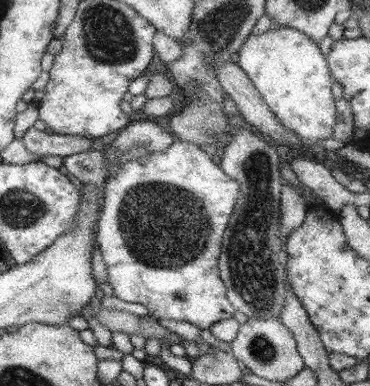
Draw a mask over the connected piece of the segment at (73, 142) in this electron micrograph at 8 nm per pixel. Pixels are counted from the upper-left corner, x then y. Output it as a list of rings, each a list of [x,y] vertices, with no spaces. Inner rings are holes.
[[[34,127],[26,132],[22,139],[26,149],[36,157],[55,156],[65,158],[72,154],[80,154],[90,150],[93,139],[84,139],[82,136],[68,136],[60,134],[46,134]]]

